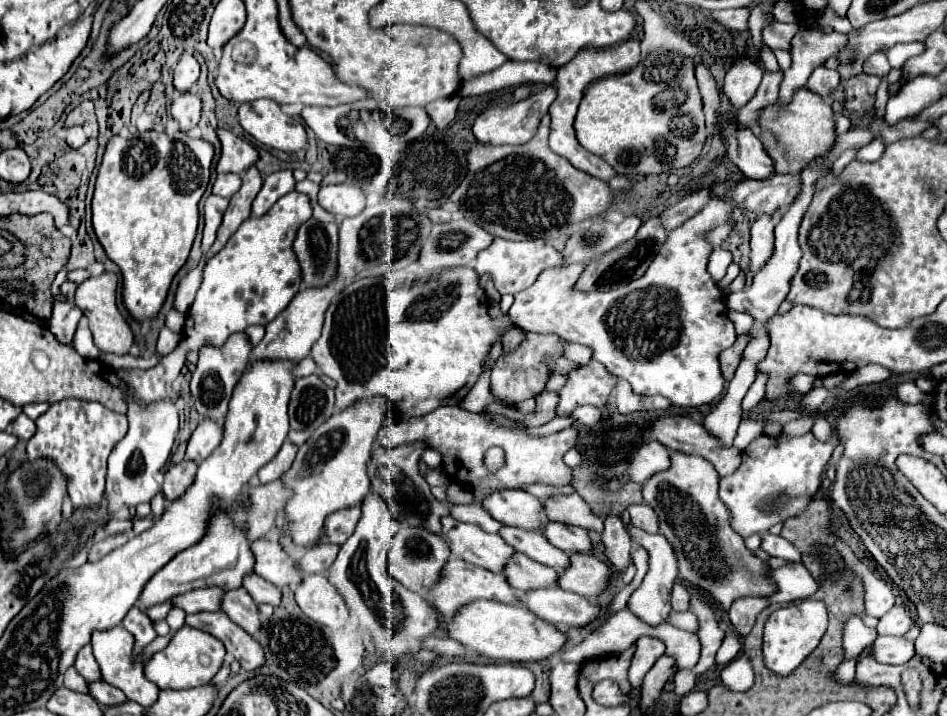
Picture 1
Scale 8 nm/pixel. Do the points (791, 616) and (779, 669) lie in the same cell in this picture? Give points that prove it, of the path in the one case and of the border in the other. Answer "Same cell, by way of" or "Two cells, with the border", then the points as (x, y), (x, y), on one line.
Same cell, by way of (793, 643)

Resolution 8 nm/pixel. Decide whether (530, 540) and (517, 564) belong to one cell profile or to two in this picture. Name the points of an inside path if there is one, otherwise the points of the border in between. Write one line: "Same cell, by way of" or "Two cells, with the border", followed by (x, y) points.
Two cells, with the border (515, 552), (523, 553), (530, 559), (534, 559), (534, 561), (543, 563), (548, 567), (553, 567), (558, 571)

